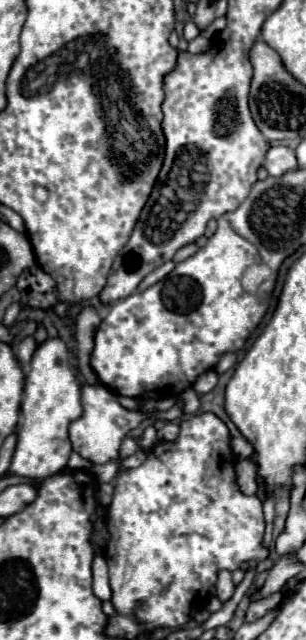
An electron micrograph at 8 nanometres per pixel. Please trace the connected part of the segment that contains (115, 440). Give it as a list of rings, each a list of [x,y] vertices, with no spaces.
[[[77,372],[77,378],[83,382],[83,386],[87,386],[87,396],[81,396],[83,414],[81,414],[81,418],[77,418],[77,420],[73,420],[69,424],[69,438],[73,450],[79,456],[91,460],[93,464],[105,464],[109,460],[115,460],[119,456],[119,446],[121,446],[121,440],[125,438],[125,434],[131,428],[137,428],[143,420],[153,418],[174,421],[183,415],[183,402],[179,397],[177,397],[174,406],[167,411],[143,412],[143,410],[127,410],[117,402],[115,394],[111,390],[107,390],[105,386],[87,384],[85,378],[81,376],[81,372]]]

